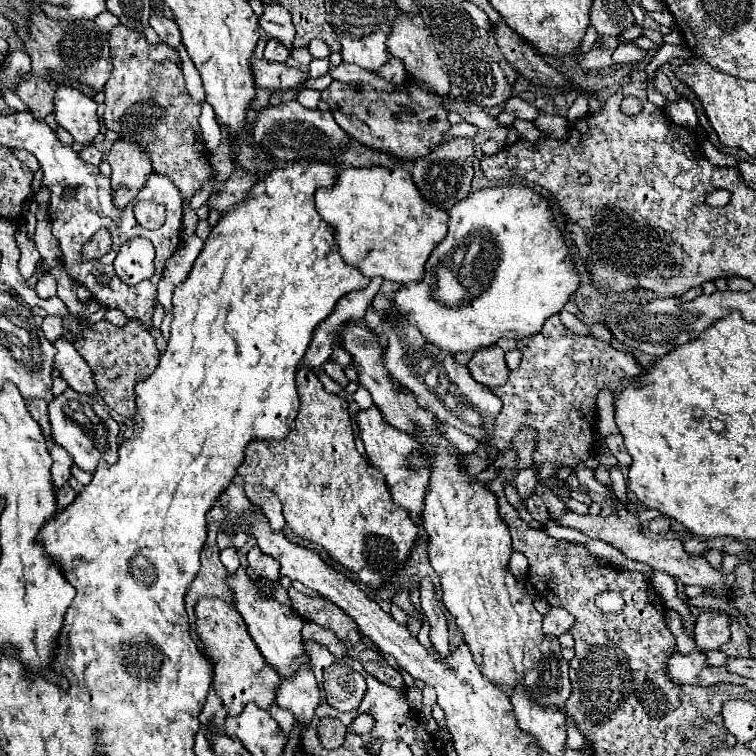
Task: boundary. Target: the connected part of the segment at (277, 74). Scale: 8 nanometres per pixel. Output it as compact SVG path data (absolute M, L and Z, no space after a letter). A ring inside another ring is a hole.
M255 57L251 61L251 73L259 89L275 89L275 91L297 89L297 85L301 85L307 79L307 75L297 67L289 67L285 63L269 63L265 59Z

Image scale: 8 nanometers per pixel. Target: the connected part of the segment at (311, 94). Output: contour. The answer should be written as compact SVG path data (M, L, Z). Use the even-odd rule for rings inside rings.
M303 89L303 91L299 91L299 97L297 97L297 99L299 99L301 105L305 105L305 107L317 107L317 103L319 103L319 91Z

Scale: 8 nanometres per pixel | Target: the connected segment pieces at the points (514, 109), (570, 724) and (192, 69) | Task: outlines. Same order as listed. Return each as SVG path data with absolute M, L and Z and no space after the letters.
M511 97L511 99L509 99L507 103L503 103L499 109L501 109L501 111L509 111L509 113L513 113L517 119L525 119L525 121L535 121L535 119L539 117L539 111L537 111L533 105L525 103L521 97Z
M567 717L567 745L569 745L571 749L581 751L581 749L583 749L583 743L585 743L585 739L583 739L583 735L579 733L573 717Z
M181 45L177 51L181 59L183 74L189 95L193 101L202 104L203 101L205 101L205 91L202 86L199 72L191 61L184 45Z

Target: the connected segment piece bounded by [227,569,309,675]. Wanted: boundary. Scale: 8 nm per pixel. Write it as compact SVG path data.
M237 569L233 575L229 575L227 577L227 587L233 593L235 609L243 617L251 639L255 641L261 655L271 663L271 667L279 675L295 673L295 669L299 669L301 665L307 665L309 657L305 657L305 653L303 653L303 639L301 639L303 619L297 617L297 613L289 605L281 605L273 599L263 597L263 593L255 587L255 583L245 573L245 569Z

